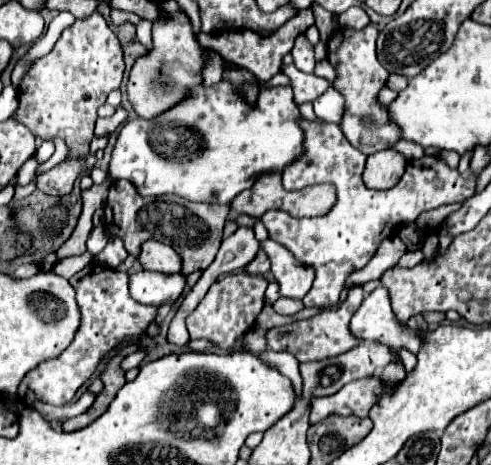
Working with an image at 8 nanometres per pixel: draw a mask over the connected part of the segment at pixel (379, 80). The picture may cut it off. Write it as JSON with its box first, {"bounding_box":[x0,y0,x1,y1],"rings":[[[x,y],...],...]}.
{"bounding_box":[327,24,399,156],"rings":[[[371,24],[363,30],[339,28],[331,36],[327,46],[327,58],[337,68],[337,80],[333,88],[337,88],[345,96],[345,114],[341,120],[341,130],[345,138],[351,142],[351,146],[359,148],[367,156],[391,148],[391,144],[399,140],[399,130],[395,130],[397,126],[391,126],[387,122],[387,110],[377,102],[377,92],[385,86],[385,80],[389,76],[389,72],[379,64],[375,54],[377,34],[377,28]]]}

